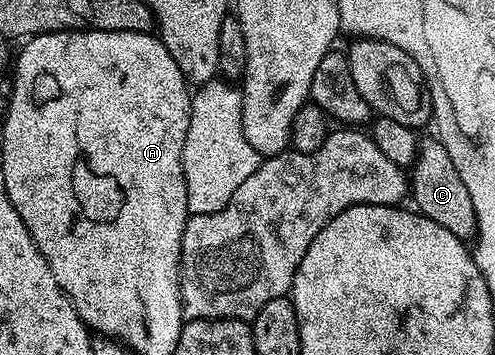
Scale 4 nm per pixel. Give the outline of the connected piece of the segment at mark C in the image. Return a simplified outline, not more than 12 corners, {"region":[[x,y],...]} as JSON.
{"region":[[421,138],[410,168],[415,210],[454,237],[476,234],[470,193],[446,145]]}

